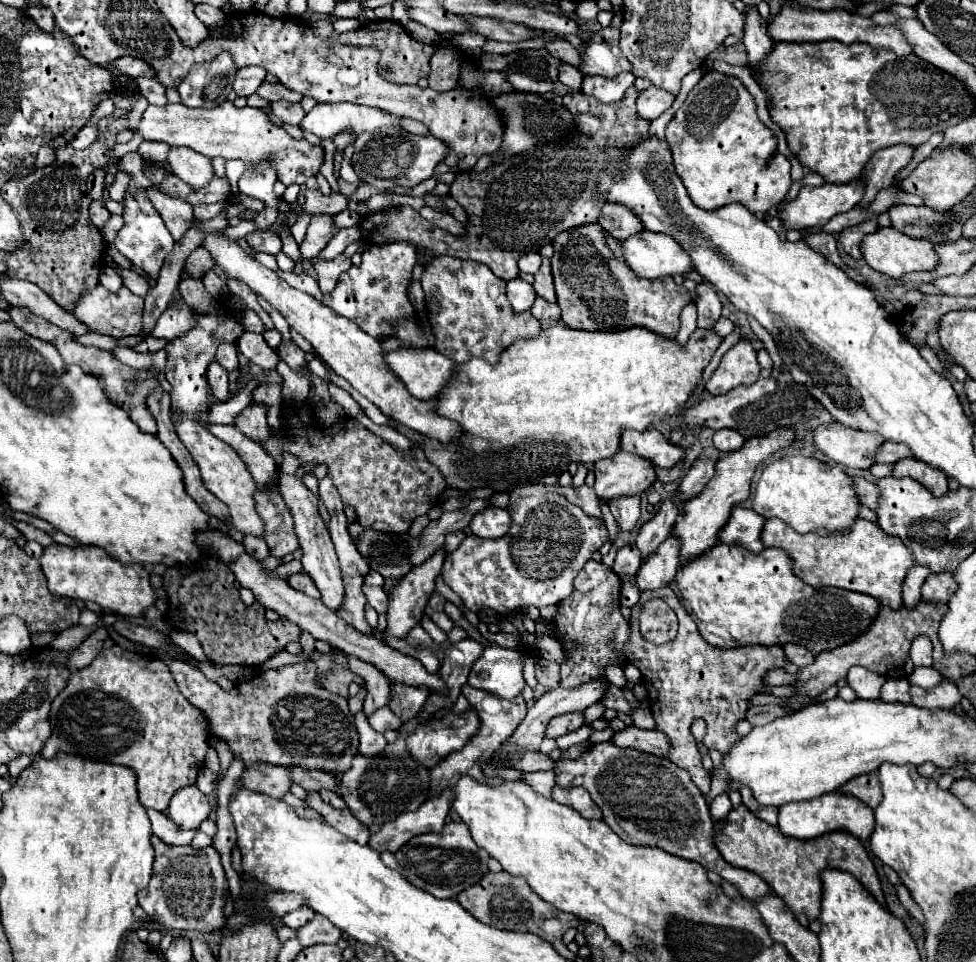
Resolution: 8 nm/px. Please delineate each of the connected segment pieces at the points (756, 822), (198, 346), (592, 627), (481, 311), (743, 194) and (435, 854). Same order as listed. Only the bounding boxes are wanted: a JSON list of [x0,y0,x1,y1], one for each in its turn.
[[714,805,886,921],[166,309,242,419],[550,559,630,713],[422,255,540,363],[666,71,790,215],[394,823,490,899]]

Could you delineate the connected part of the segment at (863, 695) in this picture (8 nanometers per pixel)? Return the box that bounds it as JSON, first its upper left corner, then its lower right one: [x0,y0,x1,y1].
[848,667,884,699]

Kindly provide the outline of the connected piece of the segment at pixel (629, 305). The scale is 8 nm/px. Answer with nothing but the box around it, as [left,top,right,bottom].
[552,223,690,339]

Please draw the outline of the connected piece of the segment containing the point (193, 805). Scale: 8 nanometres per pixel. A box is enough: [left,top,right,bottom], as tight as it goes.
[168,785,212,831]

